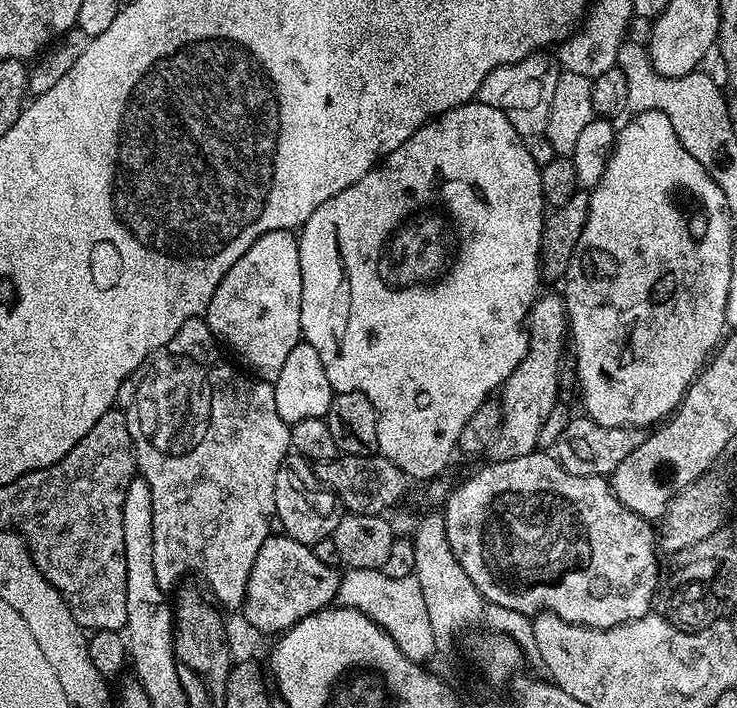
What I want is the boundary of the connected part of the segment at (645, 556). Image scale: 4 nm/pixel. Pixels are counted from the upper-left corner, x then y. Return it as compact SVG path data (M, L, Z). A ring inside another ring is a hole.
M535 450L525 457L513 461L485 462L477 472L472 472L460 485L453 487L443 501L442 515L445 522L446 538L461 563L467 577L481 592L489 605L509 608L512 612L521 612L525 618L531 618L538 612L552 612L571 624L581 624L587 628L613 628L631 620L641 620L653 611L657 599L657 589L662 581L662 564L658 559L658 536L653 525L643 520L634 510L622 506L612 492L611 483L603 476L579 476L570 474L556 461L555 455L544 450Z

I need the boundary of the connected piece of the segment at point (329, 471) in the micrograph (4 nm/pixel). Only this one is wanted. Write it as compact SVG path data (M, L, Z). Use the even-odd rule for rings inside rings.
M337 454L333 460L322 460L315 465L316 477L324 483L340 499L341 505L348 512L357 512L358 514L370 514L378 516L387 513L387 508L392 508L404 496L404 487L410 484L409 477L404 475L397 464L390 462L382 455L375 456L346 456Z

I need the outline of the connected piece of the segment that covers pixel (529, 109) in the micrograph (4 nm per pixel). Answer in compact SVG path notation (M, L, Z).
M532 53L517 63L492 70L479 87L477 101L506 113L511 125L518 130L520 136L529 138L543 135L561 71L557 59L551 53Z

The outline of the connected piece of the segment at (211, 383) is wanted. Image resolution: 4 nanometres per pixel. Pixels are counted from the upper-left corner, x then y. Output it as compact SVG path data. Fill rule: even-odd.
M197 318L182 322L182 330L178 330L178 334L174 334L174 338L166 342L166 346L158 346L158 350L150 353L125 380L122 389L123 400L125 399L122 411L126 418L126 426L130 430L132 447L136 450L136 466L139 475L143 476L150 486L150 498L154 502L152 557L154 558L154 578L158 580L158 586L165 590L172 590L181 583L179 580L187 572L200 572L201 578L212 587L210 596L217 605L229 604L230 607L239 609L244 603L246 582L250 578L254 558L258 558L258 550L262 542L266 542L270 535L268 527L270 520L276 514L274 478L278 474L278 466L282 466L282 462L289 455L292 443L288 433L290 425L278 414L278 406L274 403L272 384L259 378L247 380L242 373L236 372L235 366L220 353L219 347L221 348L221 345L217 337L213 336L208 329L207 319Z

